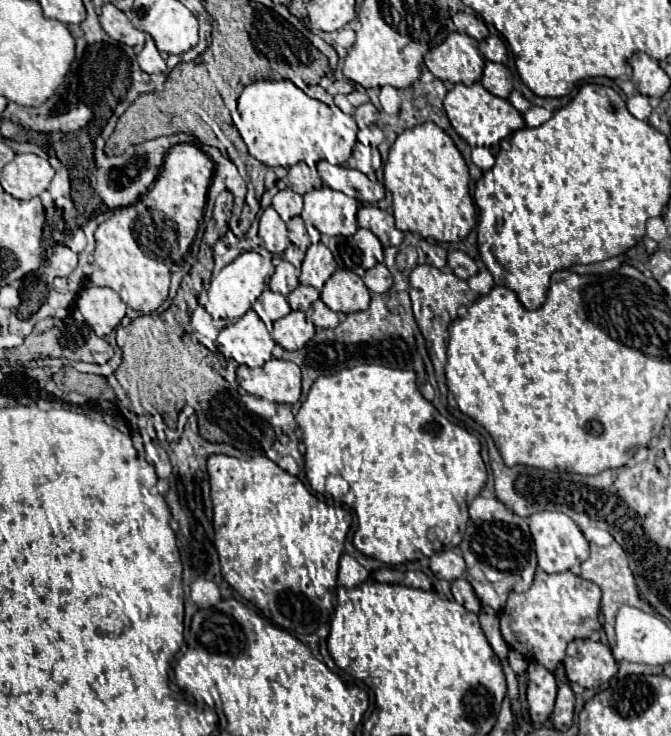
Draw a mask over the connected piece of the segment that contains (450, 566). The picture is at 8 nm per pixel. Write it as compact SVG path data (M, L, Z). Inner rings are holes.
M441 551L441 553L435 553L431 557L431 563L429 563L431 571L435 573L437 579L445 579L445 581L453 581L453 579L459 579L465 575L465 561L461 555L457 555L455 551Z

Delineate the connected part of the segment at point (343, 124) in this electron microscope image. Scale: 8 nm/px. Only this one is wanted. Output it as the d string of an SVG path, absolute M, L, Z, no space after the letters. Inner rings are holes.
M255 81L247 85L237 99L237 117L233 123L243 137L249 153L269 167L291 167L305 161L309 167L319 159L341 165L351 157L357 143L357 123L335 105L329 107L305 95L291 81Z

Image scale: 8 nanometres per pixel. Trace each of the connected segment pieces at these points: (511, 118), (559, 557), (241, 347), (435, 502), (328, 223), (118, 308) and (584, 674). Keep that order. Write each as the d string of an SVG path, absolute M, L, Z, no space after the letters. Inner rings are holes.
M457 83L455 89L447 93L443 105L445 105L447 117L449 117L451 125L453 125L453 129L455 129L471 147L475 147L475 145L493 147L493 145L497 145L501 139L509 137L513 131L525 127L525 121L523 121L521 113L519 113L507 99L501 99L501 97L491 95L481 83L473 83L471 87L467 87L467 85L463 85L463 83Z
M539 511L529 517L531 536L535 543L538 567L545 573L561 573L569 571L573 565L581 565L589 557L589 543L583 537L581 529L577 527L571 517L559 511Z
M253 309L247 311L237 323L221 329L217 337L217 349L227 359L235 359L237 363L249 367L261 367L265 361L269 361L273 347L275 341Z
M357 365L357 367L351 367L351 369L343 369L339 371L337 375L323 375L323 377L317 377L317 381L313 383L307 399L303 401L299 413L295 415L295 421L303 433L303 443L307 447L305 451L305 475L307 475L307 481L311 485L311 489L317 493L326 495L326 480L329 475L341 475L347 483L349 483L349 493L343 495L343 503L349 505L351 509L355 509L357 513L357 519L359 519L359 527L353 535L353 545L367 557L373 557L373 559L379 559L387 565L399 565L399 563L405 563L405 561L411 561L411 559L417 559L421 555L431 555L433 551L439 551L443 547L455 547L459 545L461 541L461 535L465 531L465 523L469 519L467 515L467 507L469 503L481 493L485 481L487 481L487 469L485 469L485 463L479 455L479 439L473 437L471 433L467 433L465 429L461 429L459 425L451 423L449 419L445 419L417 389L415 385L415 371L401 371L401 369L389 369L389 367L383 367L383 365ZM429 529L441 529L443 535L433 543L429 541L427 533Z
M319 187L303 195L301 218L321 235L353 235L357 227L357 201L335 189Z
M90 283L86 284L79 293L77 307L83 313L87 325L99 337L109 335L121 323L127 309L127 305L113 289L97 287Z
M575 639L567 647L563 665L567 679L585 689L597 689L617 673L617 661L613 659L611 649L591 639ZM577 653L581 653L581 659Z

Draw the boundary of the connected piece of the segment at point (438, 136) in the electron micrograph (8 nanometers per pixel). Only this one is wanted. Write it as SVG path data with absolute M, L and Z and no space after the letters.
M435 123L405 129L389 149L385 163L385 189L393 195L395 225L401 231L433 237L435 241L463 241L477 223L469 195L469 169L453 139Z

